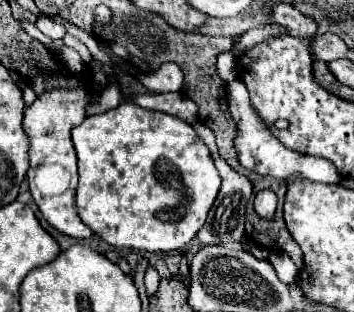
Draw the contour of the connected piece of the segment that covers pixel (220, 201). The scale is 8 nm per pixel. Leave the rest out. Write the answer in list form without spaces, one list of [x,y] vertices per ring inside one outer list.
[[[193,123],[193,129],[195,129],[197,135],[201,137],[201,141],[209,147],[211,157],[213,157],[213,161],[215,161],[215,167],[219,169],[221,179],[223,179],[223,181],[221,181],[221,189],[219,189],[219,193],[217,193],[217,199],[215,199],[211,211],[209,211],[209,219],[205,221],[205,227],[201,227],[201,231],[197,233],[197,237],[199,237],[199,241],[201,241],[203,245],[223,245],[223,243],[231,243],[231,241],[243,241],[243,239],[245,239],[243,213],[245,213],[245,205],[247,205],[247,201],[249,201],[249,197],[251,197],[251,193],[253,193],[251,181],[249,181],[245,175],[233,171],[233,169],[219,157],[215,135],[213,135],[213,131],[211,131],[207,125],[203,125],[203,123]]]

